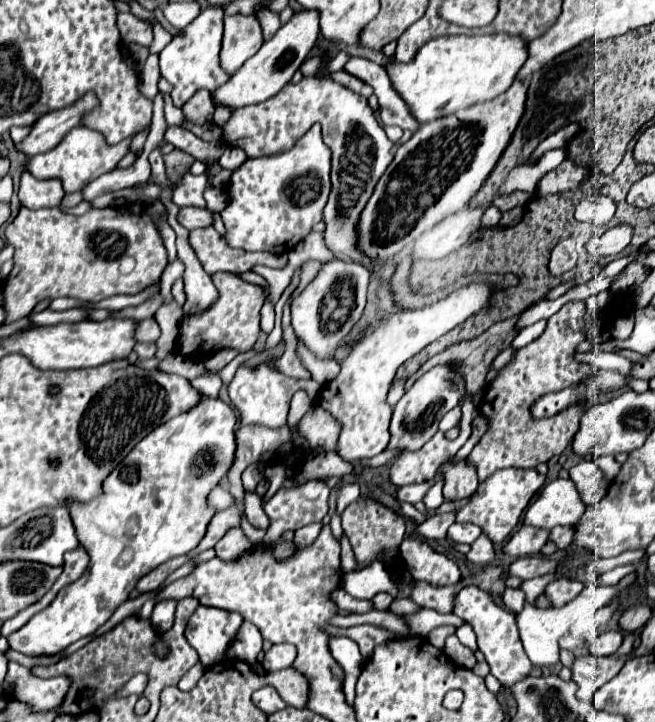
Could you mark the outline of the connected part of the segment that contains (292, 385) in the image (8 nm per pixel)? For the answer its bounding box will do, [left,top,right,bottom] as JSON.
[229,365,319,427]

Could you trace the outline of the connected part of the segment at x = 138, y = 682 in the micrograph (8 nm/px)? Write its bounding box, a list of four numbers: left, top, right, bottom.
[117,673,147,697]

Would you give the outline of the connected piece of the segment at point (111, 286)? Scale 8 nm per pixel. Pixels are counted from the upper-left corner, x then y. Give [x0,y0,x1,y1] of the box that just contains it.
[5,205,167,323]

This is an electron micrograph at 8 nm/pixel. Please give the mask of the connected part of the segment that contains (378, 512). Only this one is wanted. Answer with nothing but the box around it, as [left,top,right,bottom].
[341,495,405,573]

